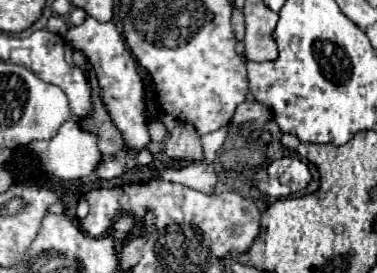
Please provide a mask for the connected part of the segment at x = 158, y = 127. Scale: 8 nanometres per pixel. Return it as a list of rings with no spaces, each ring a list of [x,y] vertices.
[[[152,120],[148,124],[148,132],[150,132],[152,142],[162,142],[164,136],[166,136],[166,128],[164,128],[164,124],[160,120]]]

